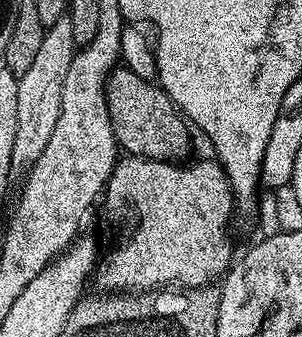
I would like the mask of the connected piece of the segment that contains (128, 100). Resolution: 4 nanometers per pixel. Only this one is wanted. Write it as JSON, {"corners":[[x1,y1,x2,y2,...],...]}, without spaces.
{"corners":[[124,66,115,67,107,77,106,107,116,145,126,155,174,163,188,157,190,127,154,81,136,76]]}

